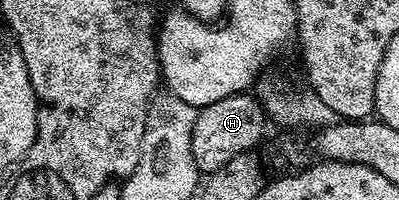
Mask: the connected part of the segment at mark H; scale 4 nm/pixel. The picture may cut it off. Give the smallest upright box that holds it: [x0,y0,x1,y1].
[192,93,268,177]

